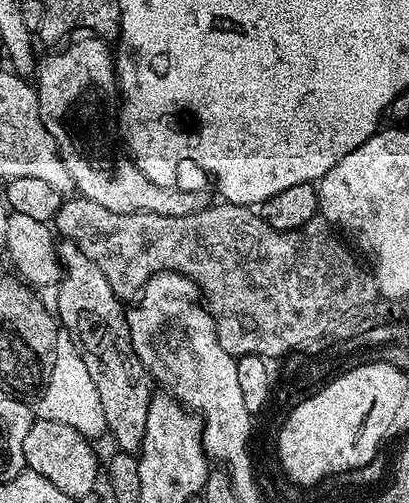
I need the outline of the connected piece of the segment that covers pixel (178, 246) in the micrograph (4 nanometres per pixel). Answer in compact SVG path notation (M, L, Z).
M74 194L69 198L63 199L52 224L59 237L70 240L76 246L80 246L80 250L84 254L88 254L88 258L92 258L92 262L96 262L96 266L100 266L100 274L104 274L104 278L108 278L108 286L112 286L112 290L119 298L127 298L126 296L130 296L129 298L137 297L138 293L150 280L150 277L155 276L158 272L178 272L181 276L188 277L196 285L198 291L201 292L203 301L216 322L216 334L218 335L220 346L224 346L224 350L228 350L228 354L235 358L240 356L265 356L267 358L278 356L277 358L282 358L287 354L293 354L305 349L311 341L322 340L329 333L332 324L337 319L340 319L342 315L347 314L348 310L353 310L356 306L367 305L368 302L377 300L380 296L373 271L366 269L365 272L358 265L359 257L357 255L354 257L338 241L339 233L335 231L327 220L321 218L309 220L304 226L300 226L291 232L281 232L272 226L268 226L268 222L264 222L264 218L260 218L253 207L245 204L214 202L209 208L202 209L199 212L184 214L183 217L169 217L168 214L156 214L155 212L128 213L125 210L119 210L117 207L100 206L99 203L92 202L84 196Z

